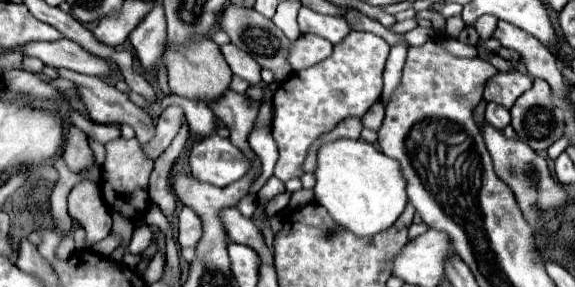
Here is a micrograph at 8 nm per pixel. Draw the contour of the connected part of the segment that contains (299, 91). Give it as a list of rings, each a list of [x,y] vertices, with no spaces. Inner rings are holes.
[[[352,31],[344,43],[334,47],[334,53],[314,67],[292,73],[280,89],[274,93],[274,121],[272,135],[278,143],[280,159],[274,167],[274,175],[282,181],[300,179],[304,175],[302,163],[310,145],[322,135],[332,131],[348,117],[362,117],[376,99],[382,95],[382,73],[390,53],[390,45],[364,31]]]

